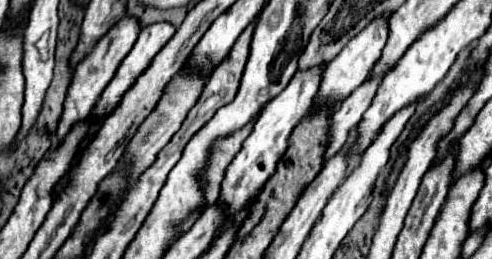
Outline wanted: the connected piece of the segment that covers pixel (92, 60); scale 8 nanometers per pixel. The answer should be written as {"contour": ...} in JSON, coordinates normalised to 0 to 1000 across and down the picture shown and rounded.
{"contour":[[[252,66],[244,89],[236,89],[232,112],[220,120],[215,143],[207,143],[199,158],[199,174],[179,205],[179,220],[159,251],[159,266],[150,274],[150,297],[146,297],[146,320],[138,336],[138,359],[134,359],[134,390],[130,390],[130,429],[122,444],[122,467],[118,467],[118,506],[114,506],[114,560],[122,560],[134,529],[134,514],[142,514],[142,498],[163,475],[163,467],[175,467],[195,405],[195,390],[203,382],[203,359],[215,344],[220,313],[228,313],[240,251],[248,243],[248,228],[264,205],[276,143],[280,143],[280,81],[268,73],[268,66]]]}

